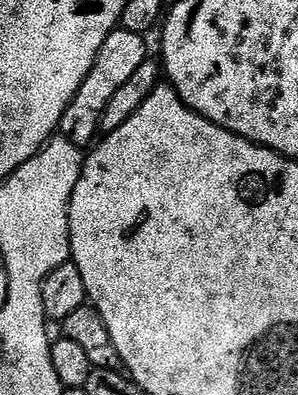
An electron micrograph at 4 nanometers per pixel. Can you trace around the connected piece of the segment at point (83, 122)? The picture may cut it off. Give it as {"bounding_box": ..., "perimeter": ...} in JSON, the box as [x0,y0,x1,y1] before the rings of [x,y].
{"bounding_box":[58,29,150,149],"perimeter":[[[123,29],[112,31],[106,37],[106,41],[102,41],[102,49],[98,49],[98,57],[94,57],[94,65],[90,73],[86,73],[86,81],[82,81],[66,113],[62,113],[58,131],[63,138],[70,140],[72,144],[81,149],[87,148],[97,138],[100,131],[100,118],[106,105],[110,103],[110,97],[114,97],[116,90],[126,85],[126,81],[130,81],[138,65],[142,65],[150,58],[148,41],[143,35],[130,33]]]}

